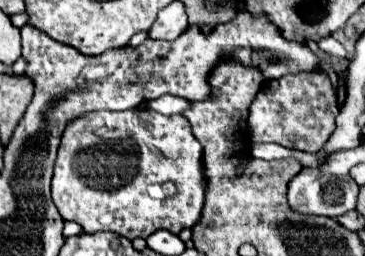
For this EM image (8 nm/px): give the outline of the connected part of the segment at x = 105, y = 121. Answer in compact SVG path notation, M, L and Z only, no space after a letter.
M151 109L127 111L93 111L77 117L67 125L55 161L51 193L55 207L65 221L75 221L85 233L113 231L127 239L143 237L159 229L181 233L201 221L203 201L207 191L207 177L203 167L203 149L191 133L187 117L163 117Z

